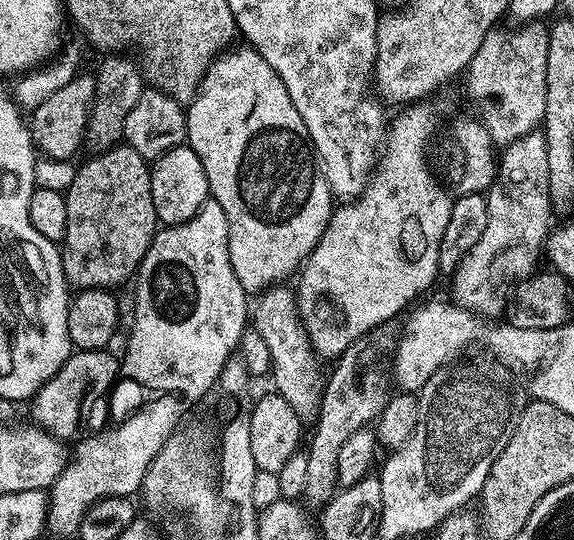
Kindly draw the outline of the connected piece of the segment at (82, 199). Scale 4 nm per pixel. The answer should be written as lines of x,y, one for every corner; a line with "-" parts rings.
111,145
97,153
99,155
92,156
86,164
78,167
72,185
64,193
68,205
68,229
62,238
60,250
66,282
74,289
114,289
117,283
124,282
129,275
131,278
148,253
154,232
160,227
156,205
152,205
148,160
140,157
136,149
125,145

